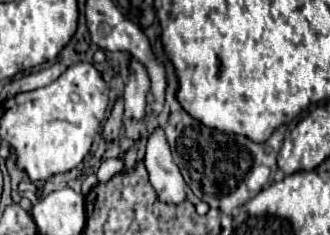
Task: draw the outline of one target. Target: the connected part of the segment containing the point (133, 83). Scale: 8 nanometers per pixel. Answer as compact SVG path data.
M136 60L128 62L128 74L128 84L124 88L124 116L140 120L146 114L146 94L150 90L150 80L146 68Z

